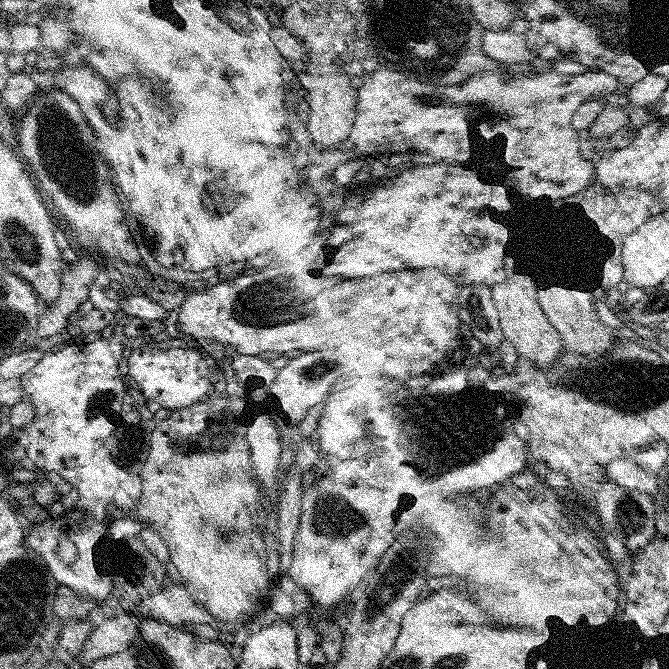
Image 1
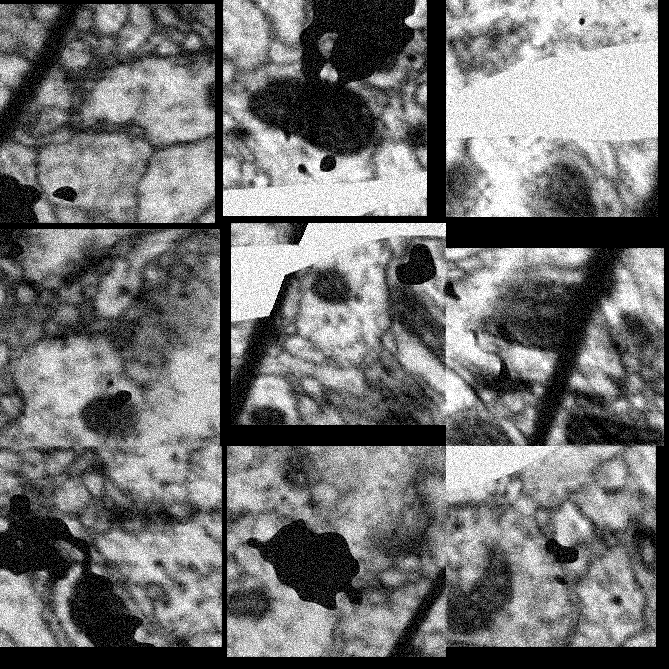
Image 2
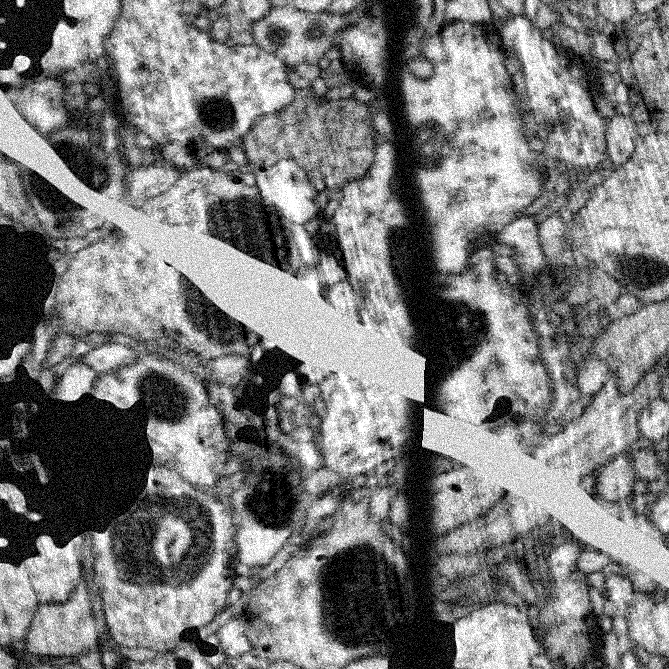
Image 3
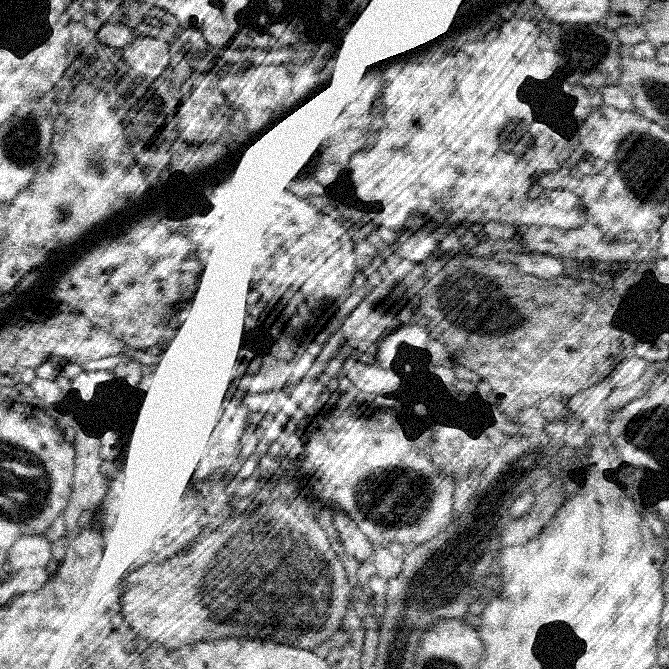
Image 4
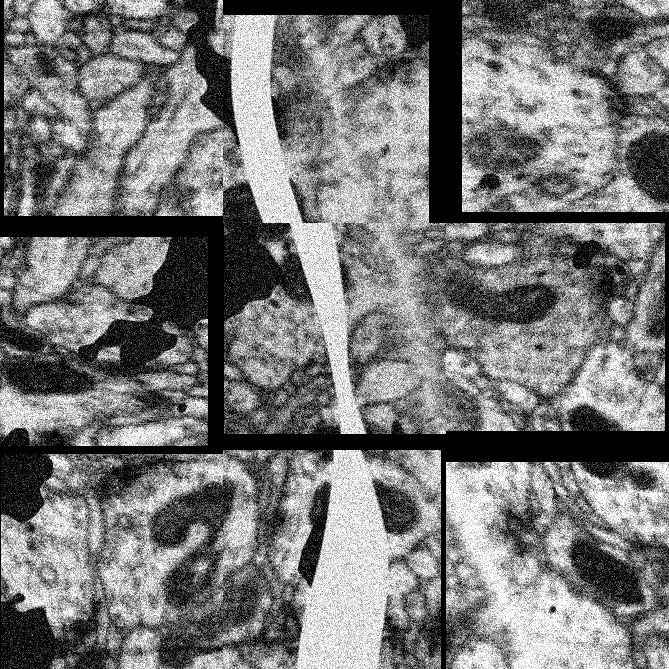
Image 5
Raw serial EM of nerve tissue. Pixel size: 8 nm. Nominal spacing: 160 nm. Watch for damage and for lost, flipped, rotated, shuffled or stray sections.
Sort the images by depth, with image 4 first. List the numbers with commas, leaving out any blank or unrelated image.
4, 5, 3, 2, 1

